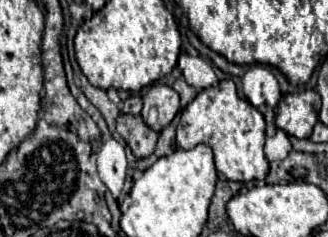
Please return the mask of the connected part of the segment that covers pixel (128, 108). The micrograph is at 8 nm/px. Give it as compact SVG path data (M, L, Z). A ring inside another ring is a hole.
M133 94L133 96L127 96L127 98L123 100L123 108L121 108L121 112L125 112L125 114L139 114L139 112L141 112L141 106L143 106L141 96Z

